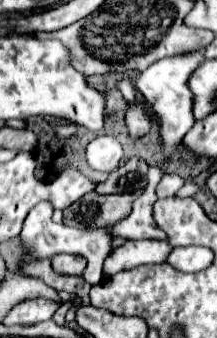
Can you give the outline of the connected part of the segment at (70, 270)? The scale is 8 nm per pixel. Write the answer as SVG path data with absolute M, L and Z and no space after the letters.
M55 255L53 257L53 269L61 275L83 275L87 265L87 259L79 257L79 255Z

